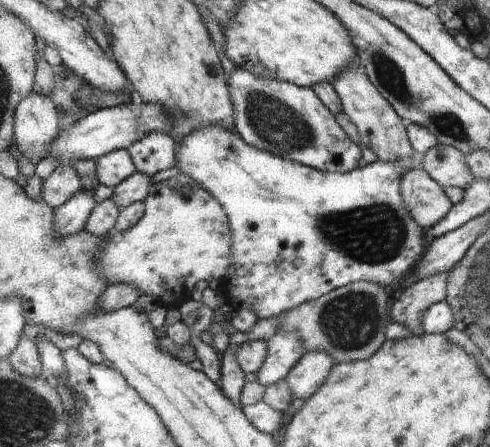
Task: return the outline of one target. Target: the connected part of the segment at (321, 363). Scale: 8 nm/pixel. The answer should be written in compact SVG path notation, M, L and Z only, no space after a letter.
M326 351L306 352L285 377L295 394L294 397L307 399L314 395L324 385L326 376L334 364L334 359Z

